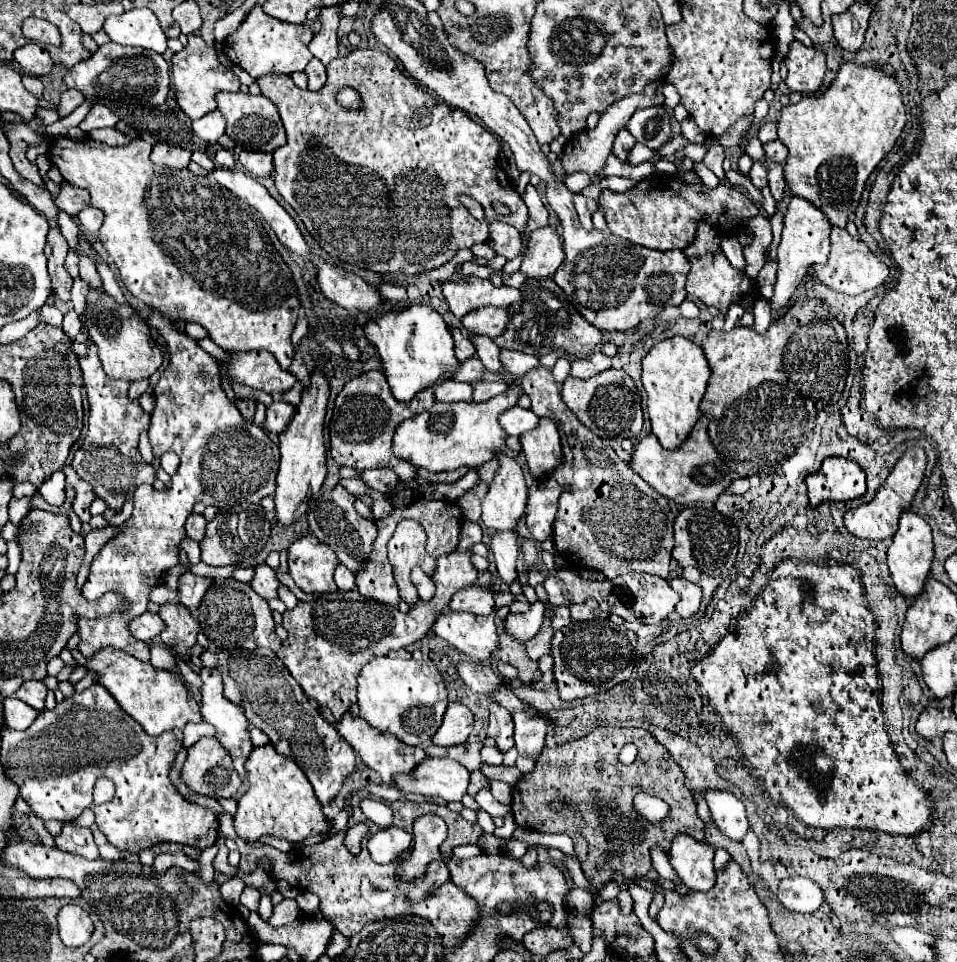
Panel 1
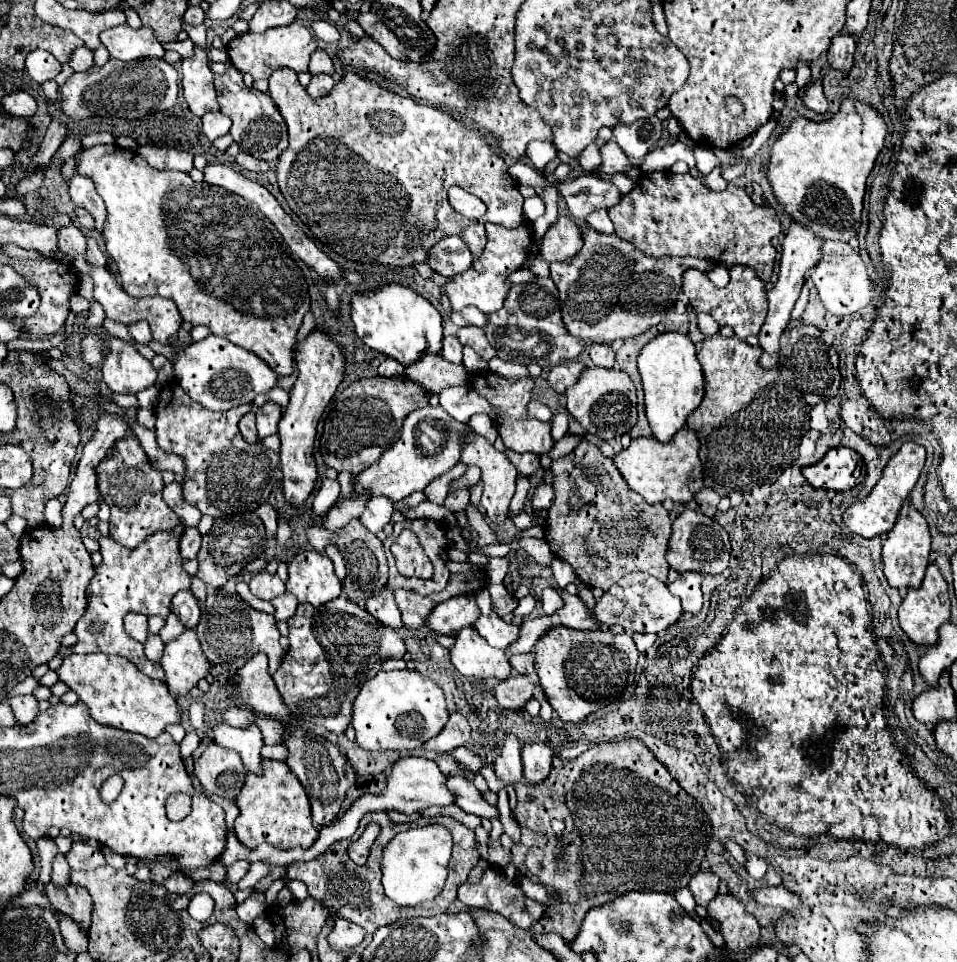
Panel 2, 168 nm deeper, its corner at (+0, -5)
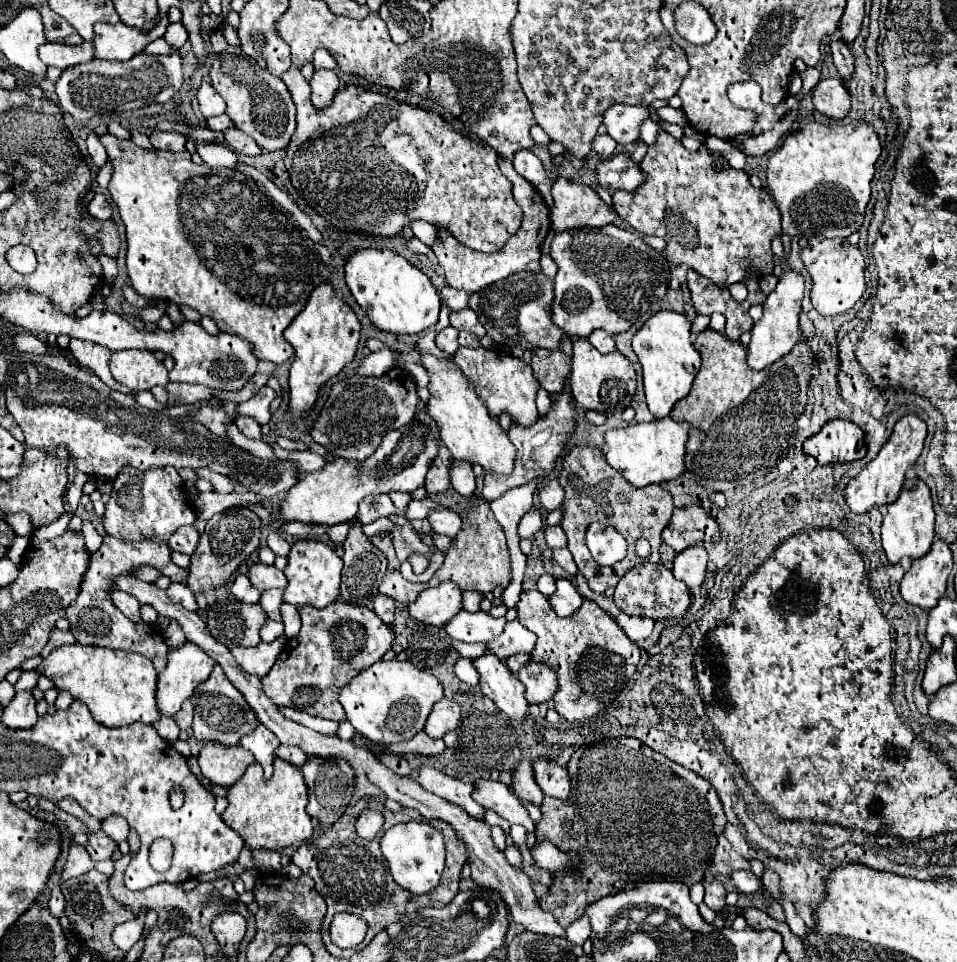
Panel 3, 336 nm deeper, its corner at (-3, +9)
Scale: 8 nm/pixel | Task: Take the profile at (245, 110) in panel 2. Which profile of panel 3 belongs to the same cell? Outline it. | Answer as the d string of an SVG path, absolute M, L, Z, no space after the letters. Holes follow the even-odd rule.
M228 47L224 53L216 55L210 69L210 77L212 77L210 81L212 87L224 97L228 105L226 115L232 119L236 129L250 135L266 151L278 151L288 145L296 129L296 119L294 119L296 109L280 77L274 77L266 69L262 69L252 57L244 55L242 49L236 47Z

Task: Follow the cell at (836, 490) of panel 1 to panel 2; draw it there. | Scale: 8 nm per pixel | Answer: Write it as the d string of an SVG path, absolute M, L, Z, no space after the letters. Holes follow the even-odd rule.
M835 447L825 453L821 461L815 465L803 467L805 479L815 487L823 487L829 491L849 491L857 483L861 483L861 477L855 477L859 465L859 455L849 447Z

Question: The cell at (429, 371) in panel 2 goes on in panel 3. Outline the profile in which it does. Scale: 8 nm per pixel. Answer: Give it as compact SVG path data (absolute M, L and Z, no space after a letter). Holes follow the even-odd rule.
M434 329L424 331L424 333L420 335L420 339L418 339L418 349L420 349L420 351L424 351L424 353L430 353L430 355L434 355L434 357L444 359L444 361L448 361L448 363L450 363L454 357L452 357L450 353L440 351L440 349L436 347L436 343L434 343L434 337L436 337L436 331L434 331Z

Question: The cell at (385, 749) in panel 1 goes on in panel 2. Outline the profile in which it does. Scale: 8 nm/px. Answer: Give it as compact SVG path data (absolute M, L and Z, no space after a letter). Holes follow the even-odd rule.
M405 757L405 759L399 759L397 763L393 763L391 771L387 773L387 783L385 783L385 789L381 795L363 795L359 801L353 803L351 811L345 811L343 817L339 817L333 825L329 827L323 827L319 829L319 839L309 847L309 849L291 849L291 851L281 851L281 849L275 849L273 845L269 843L263 843L259 845L257 849L247 849L245 845L239 843L239 839L235 837L233 829L229 831L227 835L227 849L225 853L221 855L221 863L223 865L233 865L235 861L239 859L247 859L247 861L265 861L269 863L271 867L277 867L277 865L289 865L293 861L309 861L309 859L315 859L319 857L321 853L325 853L325 849L335 843L335 841L341 841L341 839L347 839L355 833L357 825L359 825L359 819L365 815L365 813L371 813L371 811L389 811L389 809L397 809L397 811L405 811L405 813L415 813L415 811L423 811L431 805L437 805L437 807L447 807L447 805L455 805L455 799L453 799L453 793L447 789L445 785L445 775L439 771L437 763L435 761L429 761L425 757Z

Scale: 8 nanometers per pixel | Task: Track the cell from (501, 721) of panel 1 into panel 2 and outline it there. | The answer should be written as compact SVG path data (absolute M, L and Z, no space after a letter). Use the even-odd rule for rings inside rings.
M507 735L501 755L495 761L495 773L505 783L515 787L523 781L523 763L521 763L521 745L517 743L515 735Z

